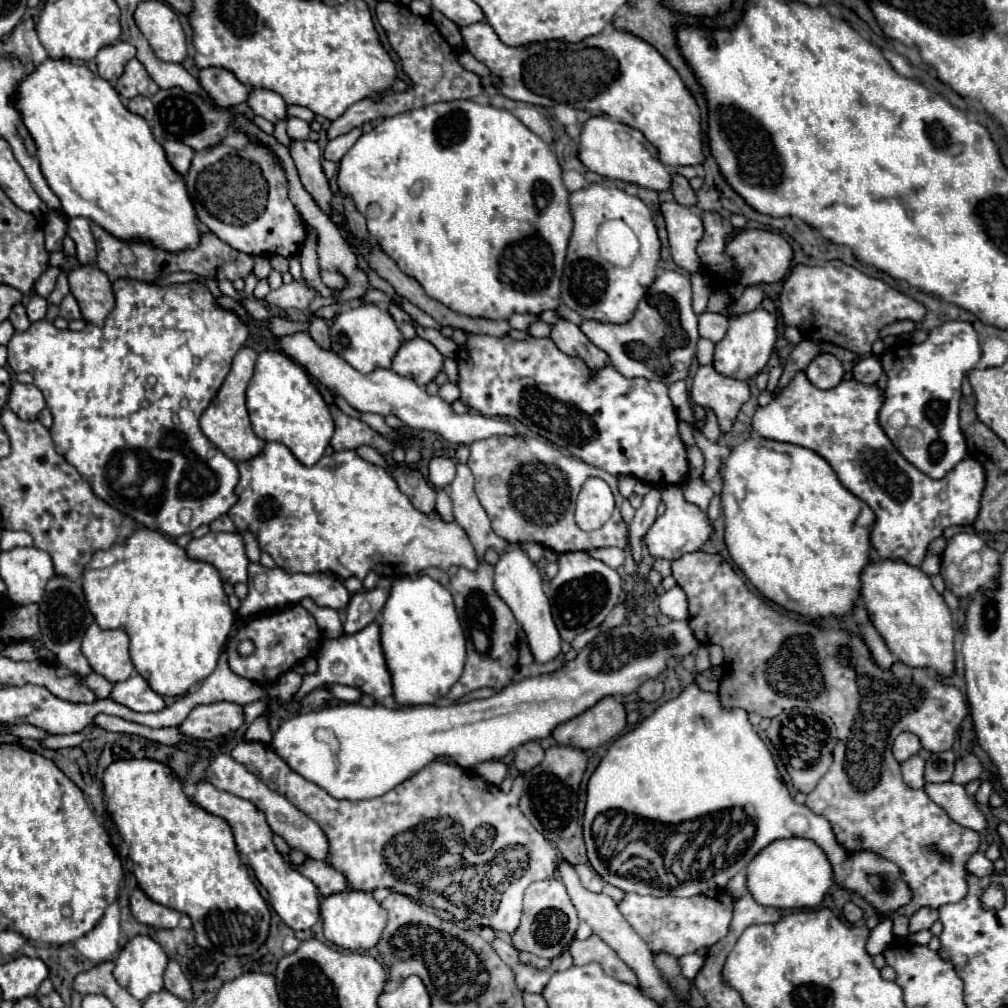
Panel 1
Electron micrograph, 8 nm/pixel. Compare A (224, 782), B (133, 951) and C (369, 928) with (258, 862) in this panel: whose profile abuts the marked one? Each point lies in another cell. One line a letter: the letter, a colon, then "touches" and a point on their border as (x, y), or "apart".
A: touches (244, 799)
B: apart
C: touches (319, 910)

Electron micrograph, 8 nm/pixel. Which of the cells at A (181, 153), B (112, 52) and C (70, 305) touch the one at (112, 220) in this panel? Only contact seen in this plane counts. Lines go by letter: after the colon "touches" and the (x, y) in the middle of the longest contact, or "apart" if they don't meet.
A: touches (169, 161)
B: touches (104, 78)
C: apart

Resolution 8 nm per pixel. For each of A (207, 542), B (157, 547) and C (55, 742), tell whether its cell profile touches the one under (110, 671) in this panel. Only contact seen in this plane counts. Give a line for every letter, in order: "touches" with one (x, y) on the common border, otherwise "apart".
A: apart
B: touches (128, 637)
C: apart

